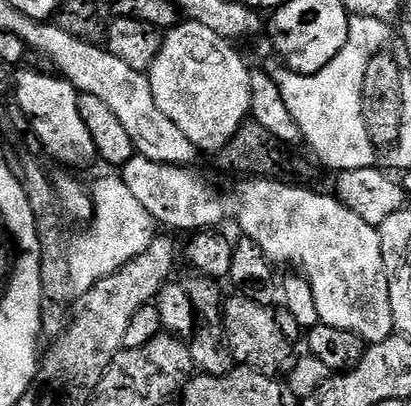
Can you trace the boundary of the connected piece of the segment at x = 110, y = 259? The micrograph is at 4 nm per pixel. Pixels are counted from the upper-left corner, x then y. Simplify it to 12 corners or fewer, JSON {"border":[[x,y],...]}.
{"border":[[120,175],[92,185],[68,245],[77,294],[131,262],[155,222]]}

